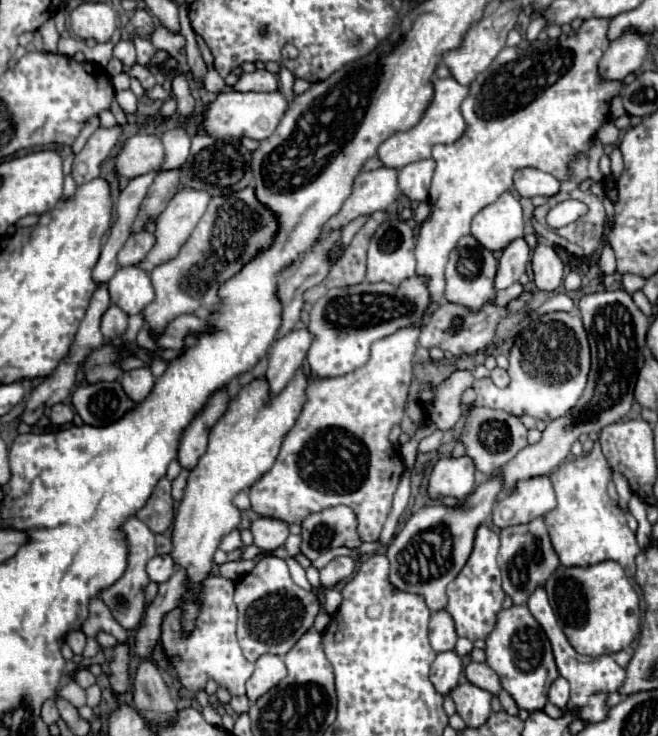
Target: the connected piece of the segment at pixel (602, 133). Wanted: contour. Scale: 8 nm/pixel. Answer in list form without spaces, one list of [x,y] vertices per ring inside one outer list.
[[[607,121],[597,133],[598,140],[604,145],[616,145],[619,130],[612,121]]]

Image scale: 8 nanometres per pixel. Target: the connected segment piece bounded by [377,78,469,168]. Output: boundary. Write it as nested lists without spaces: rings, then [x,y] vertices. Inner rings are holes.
[[[435,78],[433,86],[435,86],[435,98],[433,98],[433,104],[427,108],[425,116],[421,118],[421,122],[407,132],[393,134],[389,140],[385,140],[379,146],[377,156],[383,162],[383,166],[403,168],[411,162],[431,158],[433,146],[457,142],[463,136],[463,130],[467,130],[467,122],[463,122],[463,116],[459,114],[459,106],[461,106],[463,98],[467,98],[469,86],[463,86],[463,84],[455,82],[455,78]]]

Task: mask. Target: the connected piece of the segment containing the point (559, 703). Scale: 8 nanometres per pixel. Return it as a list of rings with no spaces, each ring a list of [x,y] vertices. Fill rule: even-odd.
[[[557,678],[553,684],[551,684],[551,690],[549,690],[549,702],[555,704],[557,708],[565,708],[567,702],[569,702],[569,682],[565,678]]]

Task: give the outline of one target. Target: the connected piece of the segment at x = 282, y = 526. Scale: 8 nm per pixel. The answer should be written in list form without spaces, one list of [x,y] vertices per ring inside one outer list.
[[[257,518],[251,522],[251,534],[253,544],[261,550],[275,550],[283,546],[283,542],[289,536],[287,522],[275,520],[275,518]]]

